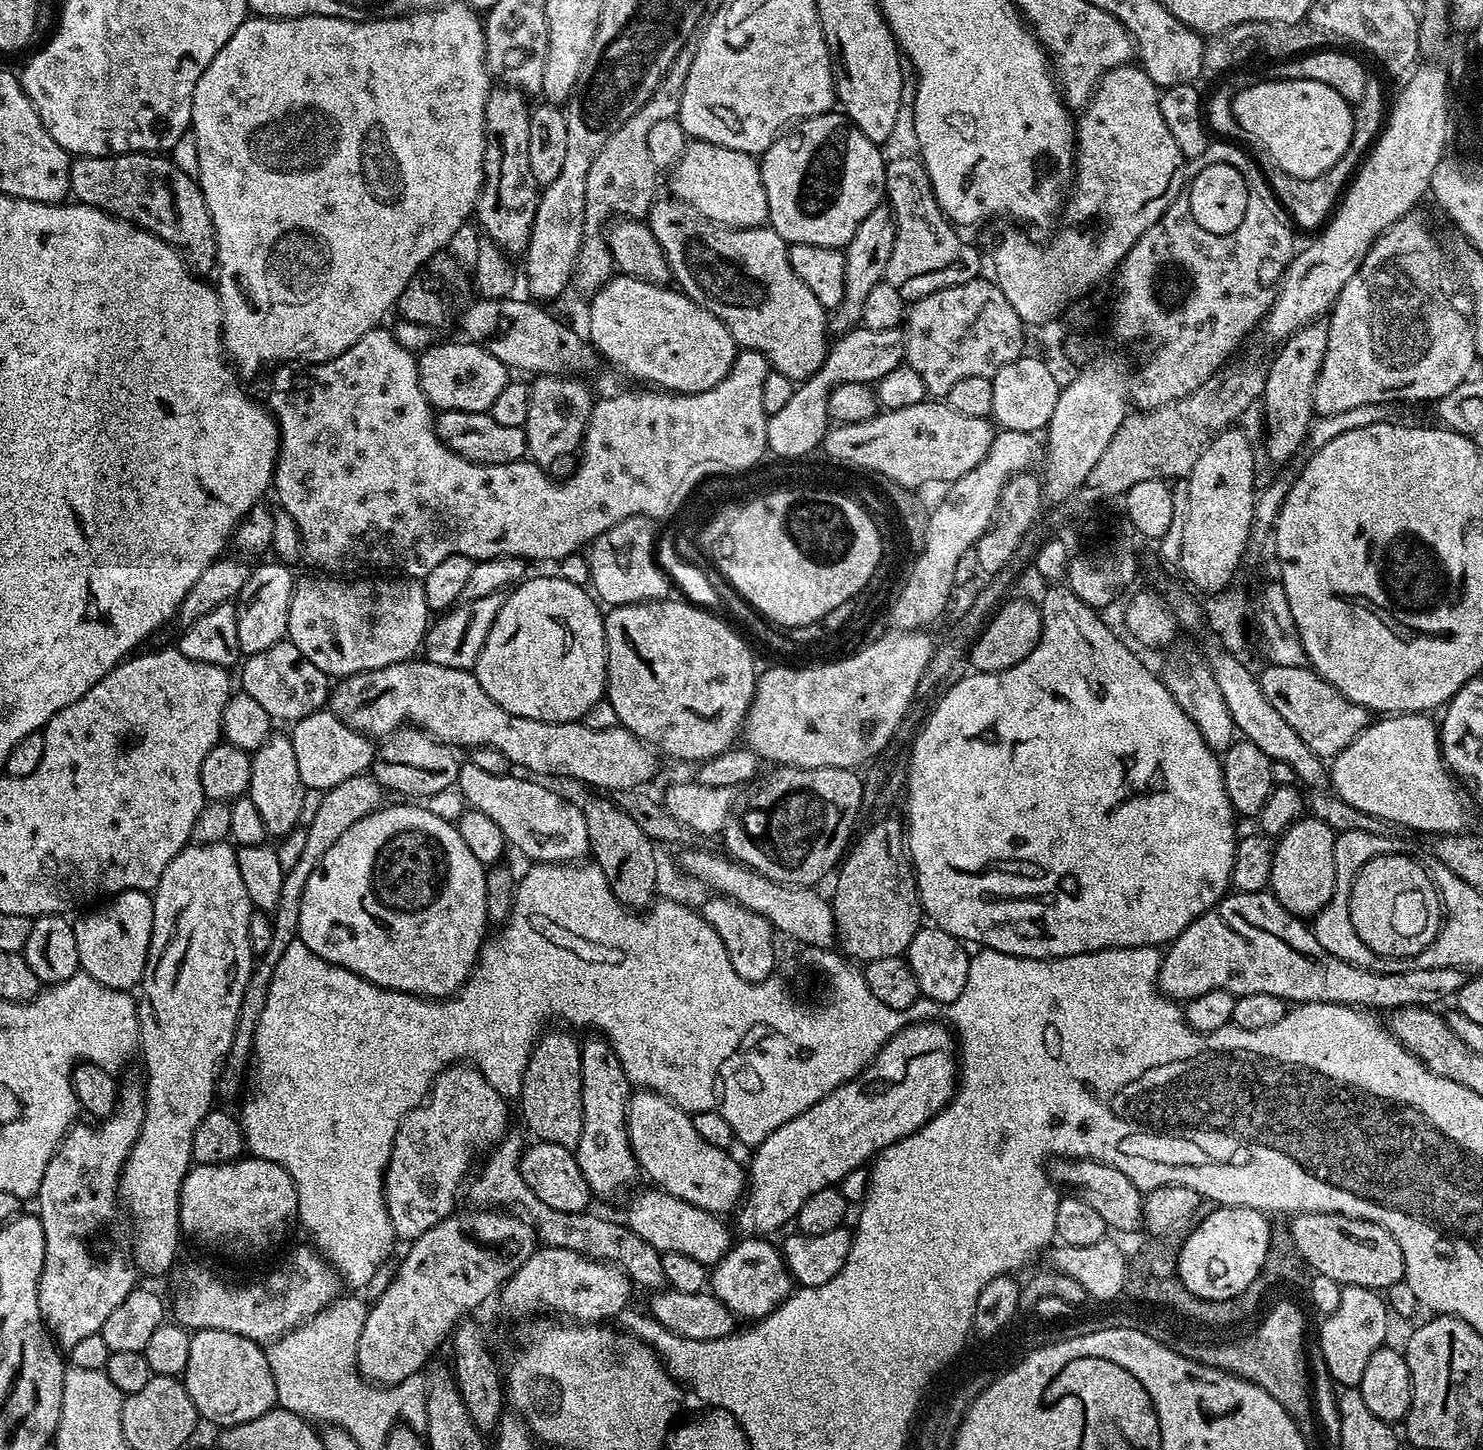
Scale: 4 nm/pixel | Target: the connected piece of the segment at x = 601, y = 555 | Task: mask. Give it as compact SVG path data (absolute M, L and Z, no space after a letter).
M631 516L606 530L587 549L590 588L597 601L608 606L644 604L648 600L667 600L674 585L656 559L657 537L652 537L653 521L647 516Z

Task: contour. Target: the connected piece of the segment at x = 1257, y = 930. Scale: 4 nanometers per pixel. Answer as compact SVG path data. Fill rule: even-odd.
M1257 890L1254 892L1238 892L1233 891L1231 894L1225 895L1219 904L1215 904L1209 912L1204 912L1198 918L1194 918L1194 922L1190 922L1190 926L1186 926L1186 930L1182 930L1182 934L1178 934L1175 940L1167 945L1166 951L1163 953L1160 961L1160 978L1158 987L1169 1000L1177 1002L1187 1002L1198 998L1202 994L1210 994L1214 990L1222 990L1230 992L1233 996L1238 997L1242 994L1274 994L1278 998L1287 1000L1293 1005L1297 1004L1347 1004L1355 1006L1360 1010L1376 1010L1372 1008L1384 1008L1383 1010L1391 1010L1394 1008L1409 1008L1410 1006L1418 1006L1419 1008L1432 1008L1440 1006L1443 1000L1451 1001L1459 992L1460 987L1464 985L1466 979L1465 969L1460 966L1433 966L1432 968L1411 968L1410 970L1402 970L1401 972L1392 972L1390 974L1381 974L1380 972L1371 972L1370 970L1362 970L1358 966L1350 966L1350 962L1342 962L1342 958L1334 958L1334 954L1330 954L1322 947L1322 942L1318 942L1318 938L1312 933L1311 927L1301 917L1290 914L1286 910L1286 906L1282 906L1282 902L1278 902L1278 898L1272 895L1268 890Z

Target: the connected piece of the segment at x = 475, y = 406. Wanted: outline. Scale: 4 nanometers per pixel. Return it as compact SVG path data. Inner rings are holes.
M434 342L425 352L419 353L416 365L418 366L418 382L422 386L422 394L426 394L429 404L440 412L450 410L470 410L471 412L488 412L494 406L494 398L502 394L502 390L510 382L510 369L490 350L486 350L481 344L463 342L464 344L440 344Z

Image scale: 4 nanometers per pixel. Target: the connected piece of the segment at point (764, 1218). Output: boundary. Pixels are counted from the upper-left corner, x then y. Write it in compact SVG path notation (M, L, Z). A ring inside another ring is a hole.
M909 1023L880 1047L880 1053L856 1079L838 1086L826 1094L826 1098L814 1102L810 1110L790 1118L790 1122L778 1126L778 1130L755 1145L752 1165L749 1163L746 1168L744 1198L735 1213L736 1224L745 1237L764 1238L772 1234L768 1232L778 1231L783 1224L791 1225L810 1194L839 1185L851 1171L864 1168L883 1148L917 1132L951 1102L958 1083L958 1045L953 1033L941 1024Z

